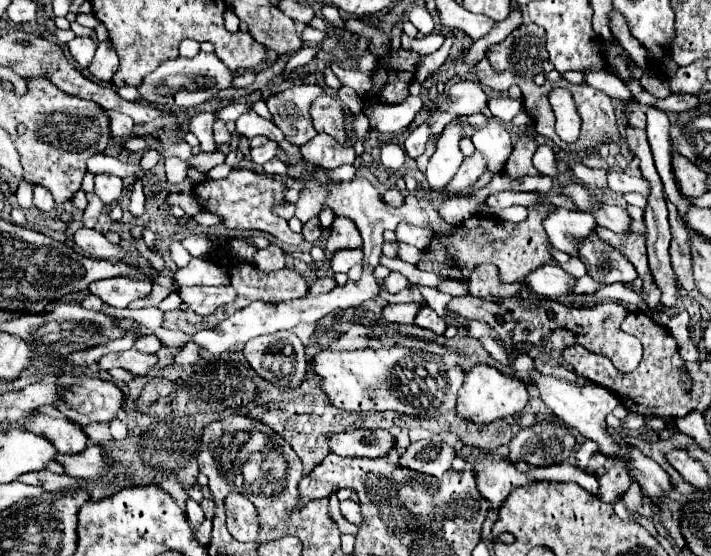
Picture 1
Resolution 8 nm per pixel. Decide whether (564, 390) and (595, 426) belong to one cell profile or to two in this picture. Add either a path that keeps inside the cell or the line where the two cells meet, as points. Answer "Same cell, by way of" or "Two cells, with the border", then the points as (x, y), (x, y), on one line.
Same cell, by way of (577, 408)

